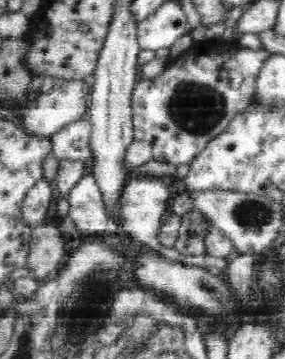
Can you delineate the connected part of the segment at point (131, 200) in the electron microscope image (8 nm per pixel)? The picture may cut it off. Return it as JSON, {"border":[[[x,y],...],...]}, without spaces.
{"border":[[[155,177],[153,179],[140,179],[140,180],[130,180],[128,187],[126,187],[126,193],[122,197],[121,209],[123,209],[123,227],[131,234],[135,241],[140,241],[142,244],[148,245],[152,250],[156,250],[157,253],[166,257],[166,259],[172,259],[172,261],[180,261],[184,265],[196,265],[204,269],[215,267],[221,270],[224,274],[227,269],[227,259],[212,257],[210,255],[199,255],[199,256],[184,256],[176,250],[176,248],[168,249],[160,245],[159,233],[160,228],[163,226],[162,221],[164,217],[168,215],[168,209],[170,209],[170,204],[172,206],[173,191],[170,190],[168,185],[164,185],[162,181]]]}

